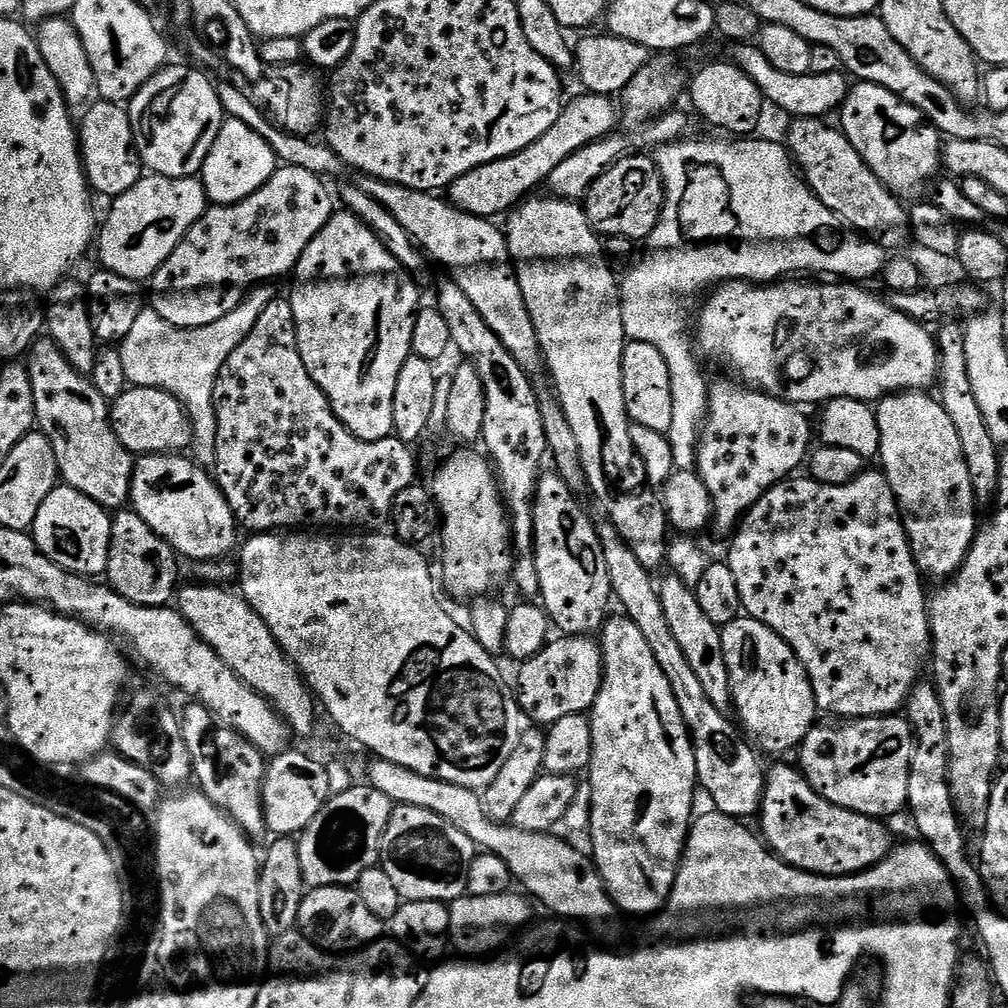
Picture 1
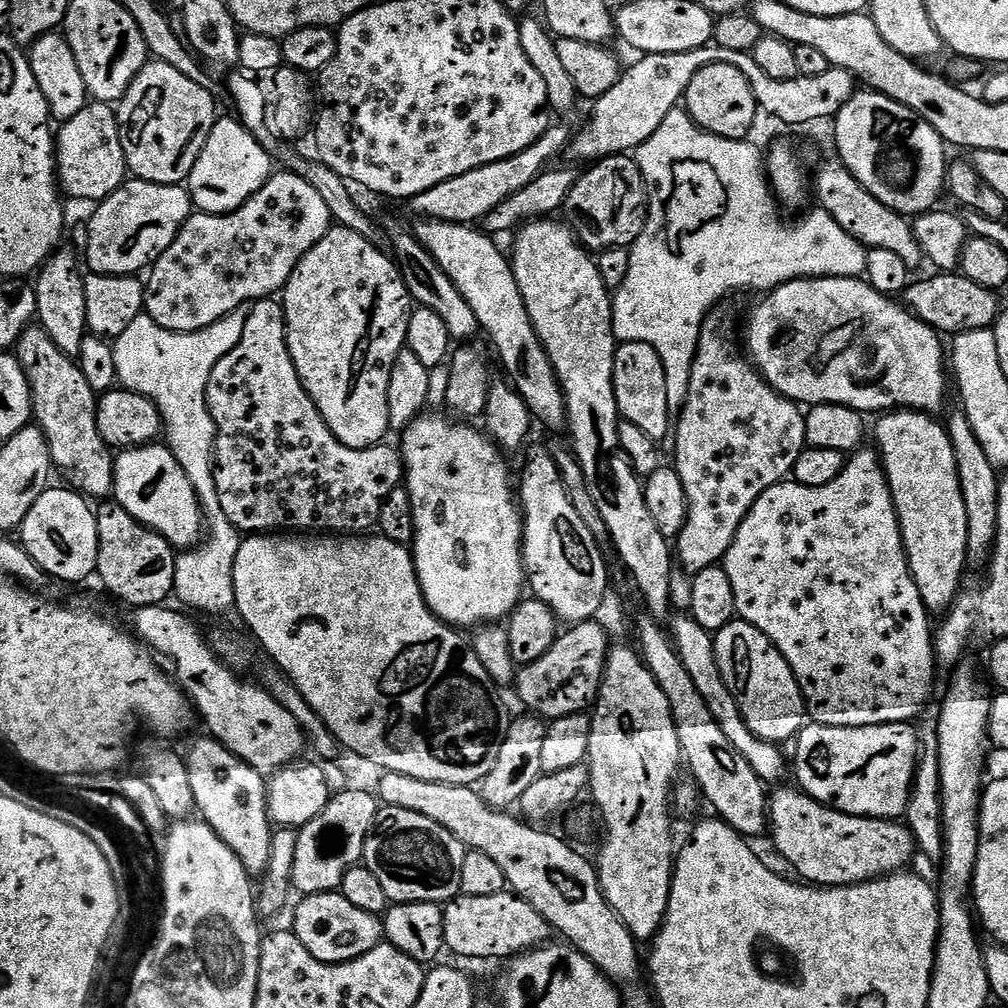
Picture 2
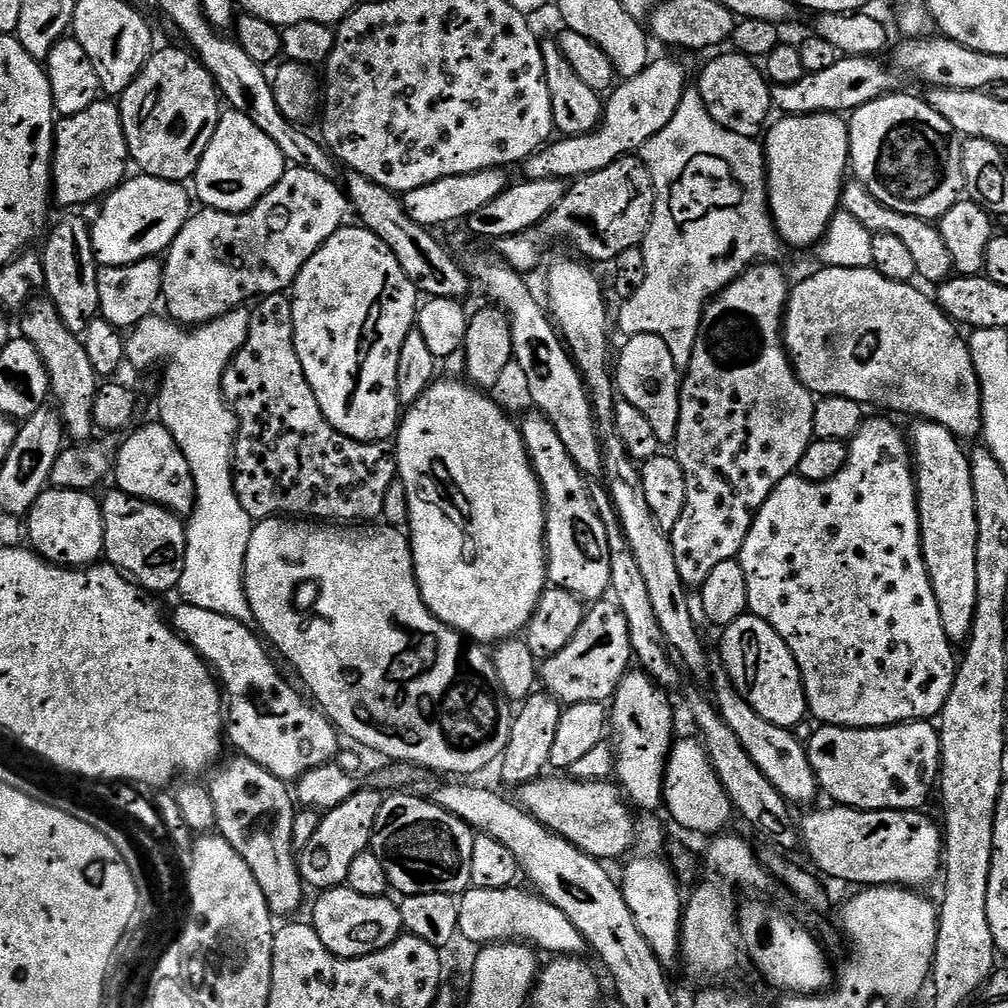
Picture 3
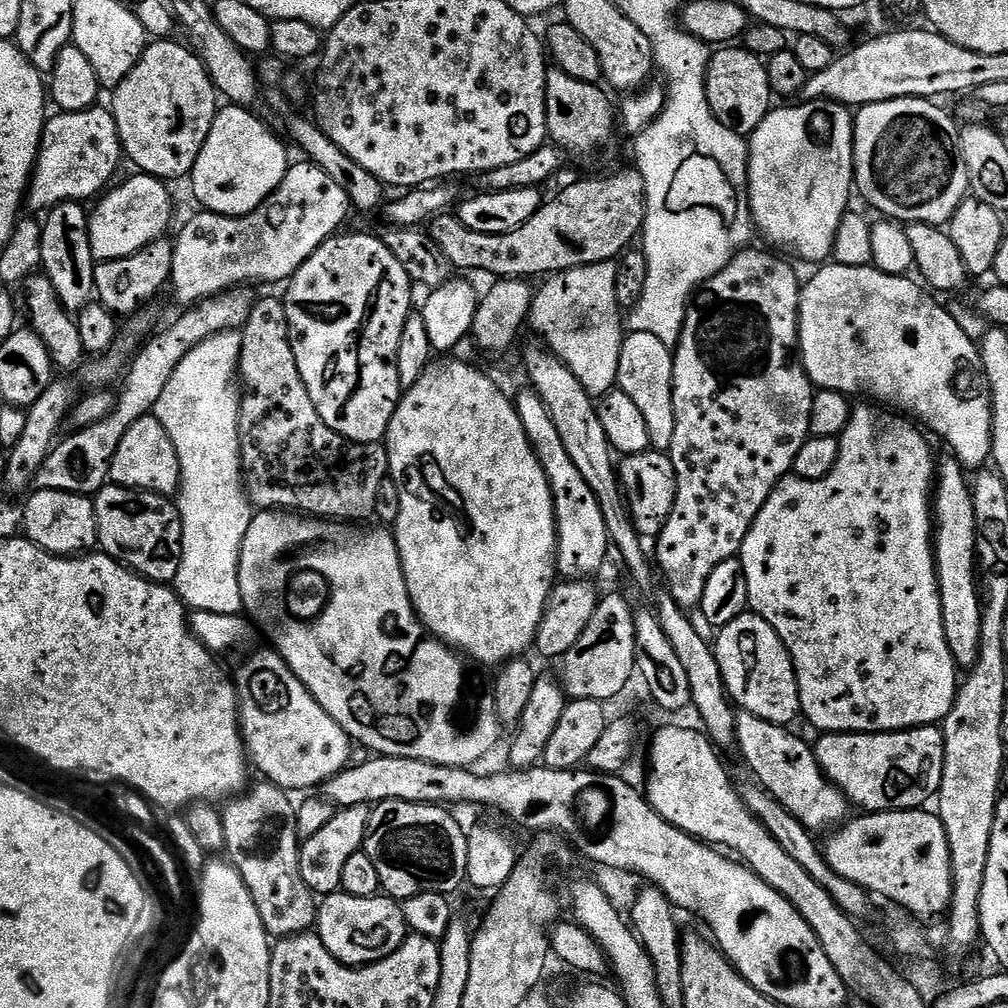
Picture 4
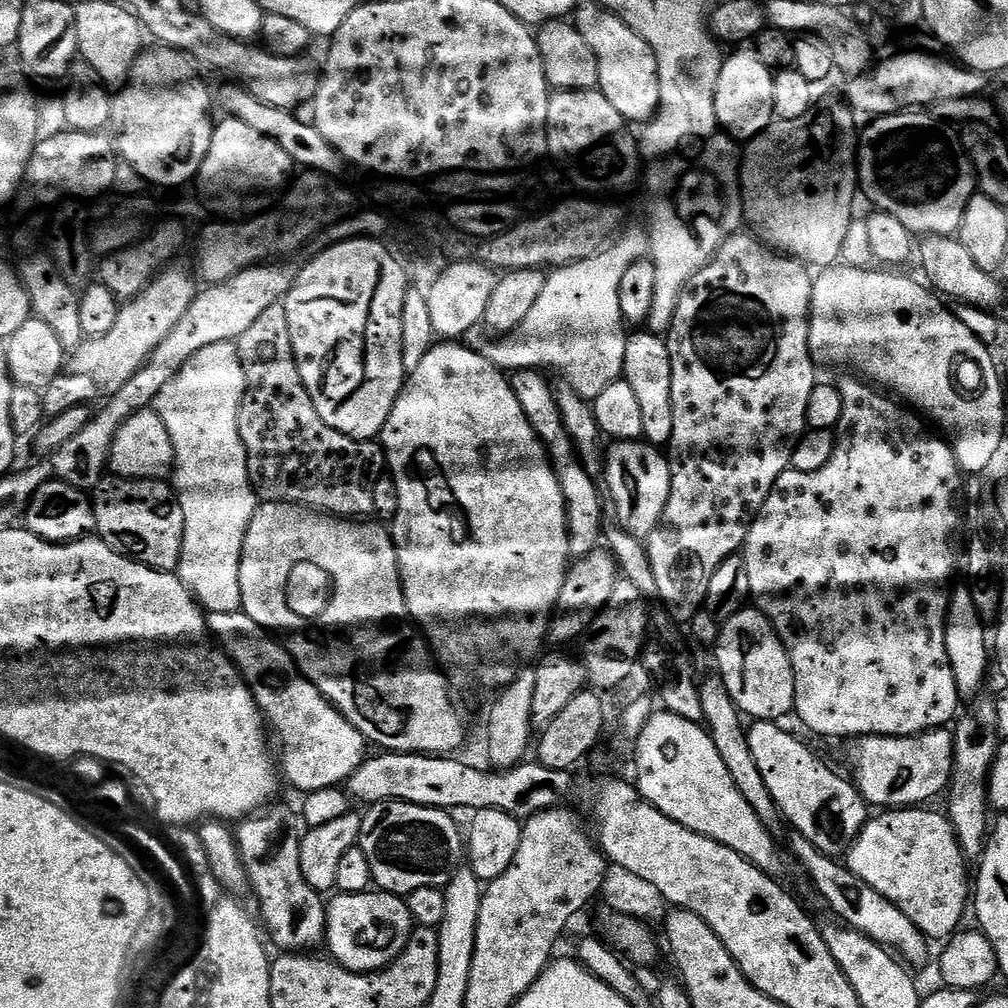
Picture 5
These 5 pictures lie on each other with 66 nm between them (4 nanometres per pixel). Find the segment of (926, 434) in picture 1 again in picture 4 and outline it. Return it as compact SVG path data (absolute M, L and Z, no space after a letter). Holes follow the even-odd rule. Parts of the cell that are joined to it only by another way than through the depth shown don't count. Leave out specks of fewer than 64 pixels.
M955 459L941 463L938 468L938 487L934 492L934 555L936 557L936 581L940 587L942 626L948 648L961 669L971 668L980 649L982 626L981 593L976 593L978 559L976 551L976 522L973 489L964 481L965 469Z

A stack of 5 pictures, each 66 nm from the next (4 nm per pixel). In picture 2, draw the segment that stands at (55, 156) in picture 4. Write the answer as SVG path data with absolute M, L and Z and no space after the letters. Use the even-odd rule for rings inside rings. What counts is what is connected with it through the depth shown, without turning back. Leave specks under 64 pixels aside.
M89 102L78 114L63 121L62 127L58 132L58 174L67 195L69 192L80 200L93 202L113 196L130 176L130 152L124 149L124 132L115 110L108 104Z

